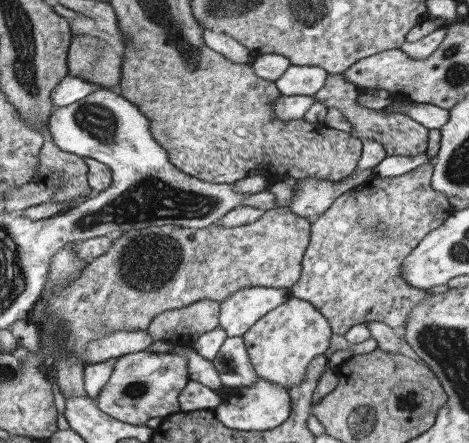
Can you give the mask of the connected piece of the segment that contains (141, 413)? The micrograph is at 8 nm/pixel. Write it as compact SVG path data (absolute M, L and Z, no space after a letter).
M142 351L118 356L114 361L108 382L93 399L99 411L118 421L142 426L152 417L164 418L180 410L177 398L189 381L186 356Z

